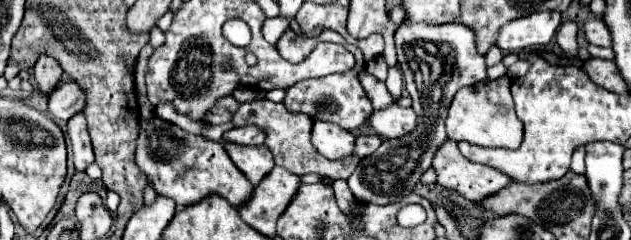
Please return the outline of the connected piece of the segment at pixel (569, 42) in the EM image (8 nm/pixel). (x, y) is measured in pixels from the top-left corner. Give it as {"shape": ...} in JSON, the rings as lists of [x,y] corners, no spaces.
{"shape":[[[564,22],[556,34],[556,42],[558,46],[562,48],[562,52],[566,56],[574,56],[576,50],[578,50],[578,44],[576,44],[576,32],[578,32],[578,26],[576,22]]]}

